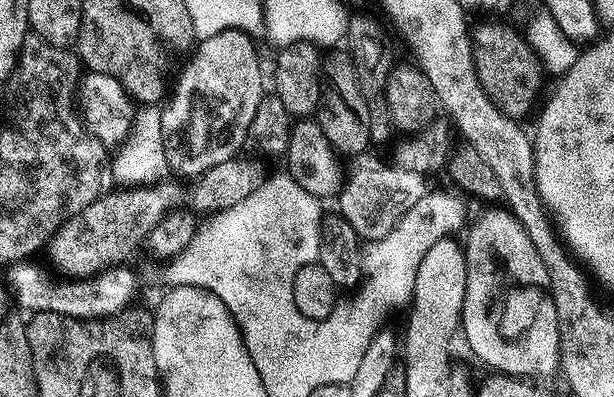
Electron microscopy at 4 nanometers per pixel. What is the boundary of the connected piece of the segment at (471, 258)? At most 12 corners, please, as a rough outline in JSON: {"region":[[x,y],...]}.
{"region":[[490,206],[464,239],[460,332],[487,369],[562,363],[550,275]]}

